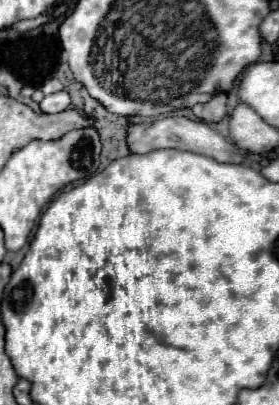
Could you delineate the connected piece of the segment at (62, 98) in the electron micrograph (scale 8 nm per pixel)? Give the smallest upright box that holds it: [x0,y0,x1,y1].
[39,90,71,114]

